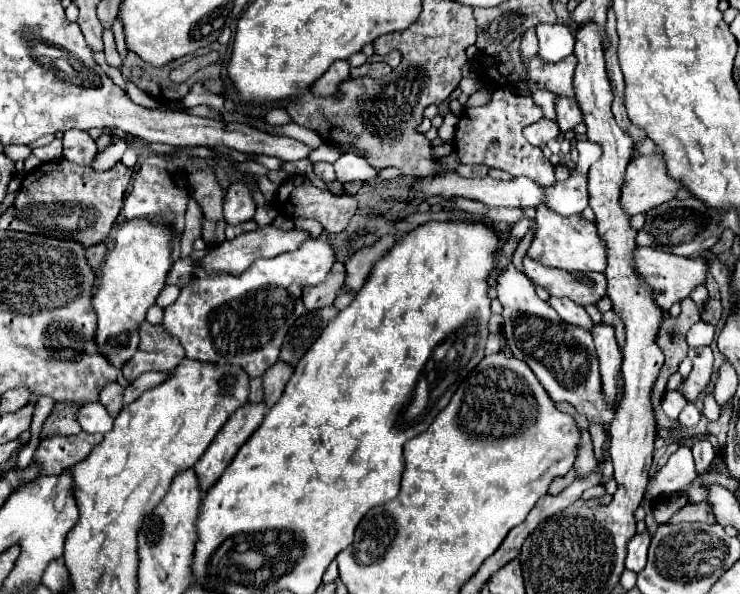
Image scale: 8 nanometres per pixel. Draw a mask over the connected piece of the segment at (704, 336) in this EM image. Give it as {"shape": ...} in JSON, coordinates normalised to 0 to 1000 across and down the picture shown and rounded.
{"shape":[[[949,539],[943,545],[938,545],[930,556],[930,566],[927,566],[932,582],[959,582],[962,569],[965,569],[965,549],[959,549],[959,545],[949,542]]]}

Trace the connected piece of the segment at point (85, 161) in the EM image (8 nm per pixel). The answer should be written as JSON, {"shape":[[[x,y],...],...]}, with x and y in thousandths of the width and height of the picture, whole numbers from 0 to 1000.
{"shape":[[[89,219],[84,229],[84,263],[100,276],[122,279],[130,263],[130,239],[114,219]]]}

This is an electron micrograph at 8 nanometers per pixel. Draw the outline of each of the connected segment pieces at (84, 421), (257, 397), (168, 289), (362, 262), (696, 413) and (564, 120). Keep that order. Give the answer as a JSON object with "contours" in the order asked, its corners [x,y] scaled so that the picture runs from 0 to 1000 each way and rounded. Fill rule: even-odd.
{"contours":[[[[127,677],[127,680],[114,680],[105,697],[103,697],[103,707],[108,714],[108,721],[119,731],[143,731],[151,724],[151,714],[154,707],[149,704],[149,697],[141,690],[141,684],[135,677]]],[[[343,636],[338,640],[338,667],[335,667],[335,677],[338,680],[349,680],[354,677],[354,636]]],[[[222,481],[222,488],[211,502],[211,512],[219,515],[219,519],[224,519],[224,515],[235,512],[235,505],[241,502],[241,495],[243,495],[243,485],[241,481]]],[[[516,397],[508,411],[503,414],[492,414],[484,424],[478,424],[470,438],[468,438],[468,478],[465,488],[468,492],[484,492],[489,485],[489,478],[495,475],[503,448],[508,438],[514,438],[530,414],[532,414],[532,397]]],[[[927,680],[927,687],[924,687],[924,690],[919,694],[919,700],[916,700],[916,710],[919,710],[922,717],[927,717],[927,721],[941,717],[943,707],[946,707],[946,690],[943,690],[938,680]]],[[[751,162],[751,195],[754,195],[754,212],[757,212],[759,226],[765,226],[781,205],[786,205],[781,172],[776,165],[765,165],[765,162]]]]}

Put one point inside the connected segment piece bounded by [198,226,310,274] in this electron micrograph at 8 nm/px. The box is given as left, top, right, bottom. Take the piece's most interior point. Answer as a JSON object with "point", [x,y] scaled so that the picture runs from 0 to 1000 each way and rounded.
{"point":[315,431]}

